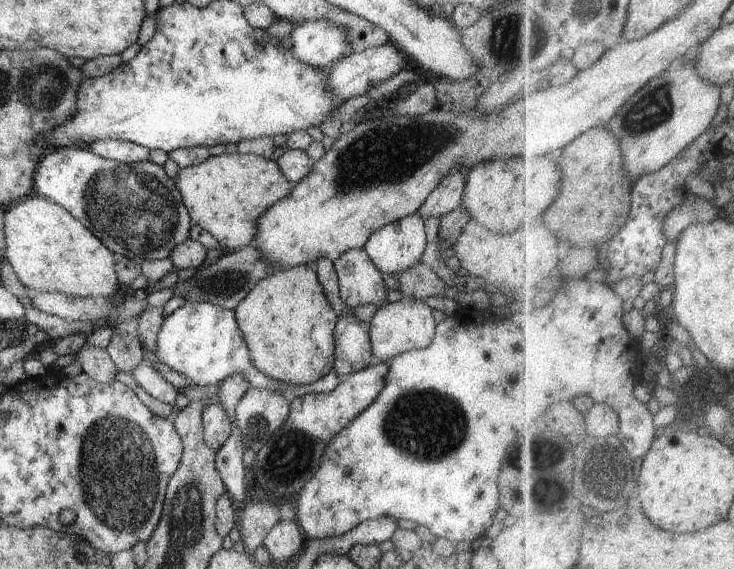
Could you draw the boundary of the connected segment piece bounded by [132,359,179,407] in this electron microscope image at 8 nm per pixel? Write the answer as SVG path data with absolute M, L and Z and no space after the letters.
M148 359L142 360L133 370L132 375L138 385L148 392L150 396L175 407L175 400L179 390L166 382Z

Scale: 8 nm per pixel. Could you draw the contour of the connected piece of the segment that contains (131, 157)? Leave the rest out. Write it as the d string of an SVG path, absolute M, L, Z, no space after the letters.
M98 139L89 146L94 154L122 164L145 161L148 159L150 151L145 146L118 139Z

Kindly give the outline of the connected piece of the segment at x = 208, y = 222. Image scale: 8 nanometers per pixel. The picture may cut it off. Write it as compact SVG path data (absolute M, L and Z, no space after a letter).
M286 148L286 152L277 161L238 152L223 153L220 156L208 157L202 161L202 164L180 169L175 183L192 224L201 226L209 232L224 251L237 251L248 245L256 246L258 219L275 202L290 195L295 183L302 180L313 169L313 164L310 155L301 149Z

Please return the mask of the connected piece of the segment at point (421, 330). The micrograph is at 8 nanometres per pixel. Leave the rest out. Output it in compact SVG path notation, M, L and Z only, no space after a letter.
M402 298L399 301L386 303L376 311L369 322L369 337L371 351L382 363L388 362L396 355L414 350L423 349L431 343L435 335L436 322L434 312L420 299Z

